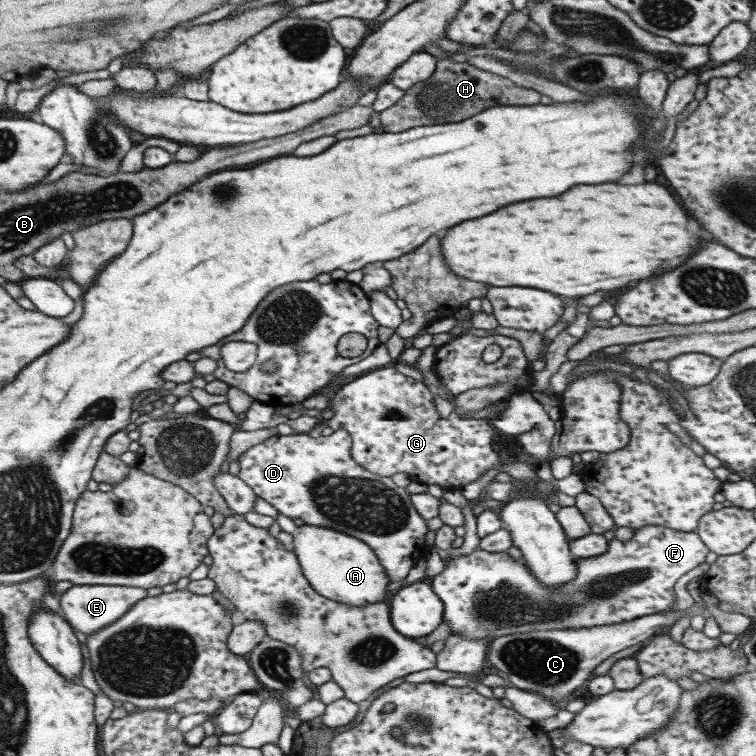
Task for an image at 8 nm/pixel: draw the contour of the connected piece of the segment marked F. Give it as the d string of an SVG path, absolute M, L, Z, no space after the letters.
M642 526L642 528L634 529L634 534L632 538L628 541L620 541L613 538L608 542L608 552L600 554L600 556L592 556L592 558L576 558L576 567L578 567L578 574L574 580L562 584L562 586L544 586L526 566L524 566L524 560L515 560L512 558L508 552L486 552L482 550L480 546L476 548L472 553L456 558L448 558L446 560L445 569L434 576L432 580L432 590L434 594L437 594L442 600L444 605L443 610L443 622L449 623L452 633L456 635L462 635L468 639L486 639L490 642L495 638L506 636L509 634L520 634L524 632L546 632L550 630L578 630L582 628L591 628L592 626L607 626L608 624L620 624L622 622L629 622L634 618L640 616L646 616L647 614L656 614L658 612L665 611L672 604L674 604L676 594L675 594L675 584L678 579L682 578L688 571L693 568L698 567L702 563L706 562L706 555L709 552L709 548L702 542L702 539L697 535L696 531L692 532L680 532L678 530L672 530L672 528L666 528L666 526Z

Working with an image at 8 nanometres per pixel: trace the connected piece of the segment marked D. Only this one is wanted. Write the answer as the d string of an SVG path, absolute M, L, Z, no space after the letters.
M335 427L329 436L313 438L308 433L274 435L264 442L251 446L238 457L240 478L256 494L266 500L279 514L288 518L301 518L304 524L332 528L366 543L384 566L390 582L404 580L418 561L426 560L431 549L426 544L426 520L414 508L411 494L396 486L389 476L380 476L358 464L351 455L352 437L346 430Z

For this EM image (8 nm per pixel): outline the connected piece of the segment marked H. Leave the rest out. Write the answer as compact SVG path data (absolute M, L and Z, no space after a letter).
M449 57L436 63L436 71L428 79L414 84L405 92L396 104L379 113L382 130L397 133L418 126L454 124L488 108L530 106L540 104L542 100L542 95L532 88L522 88L504 76L478 70L476 66L468 64L468 61L456 62Z

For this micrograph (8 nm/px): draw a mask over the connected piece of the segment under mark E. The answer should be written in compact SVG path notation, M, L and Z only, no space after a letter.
M74 585L59 596L59 604L62 616L70 627L90 636L94 632L114 625L138 600L146 597L146 589L133 586Z

